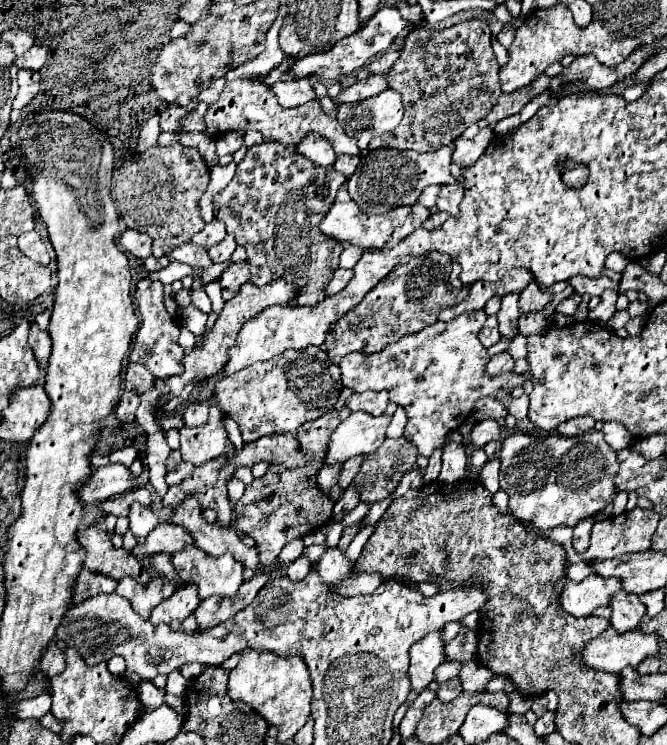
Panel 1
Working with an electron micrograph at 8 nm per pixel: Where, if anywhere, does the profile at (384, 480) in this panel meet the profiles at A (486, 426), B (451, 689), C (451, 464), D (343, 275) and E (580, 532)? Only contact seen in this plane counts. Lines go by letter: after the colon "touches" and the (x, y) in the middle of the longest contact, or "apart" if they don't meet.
A: apart
B: apart
C: apart
D: apart
E: apart

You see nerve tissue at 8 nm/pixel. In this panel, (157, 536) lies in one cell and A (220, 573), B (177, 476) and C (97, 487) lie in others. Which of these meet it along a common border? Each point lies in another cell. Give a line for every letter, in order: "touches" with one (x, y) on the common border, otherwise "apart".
A: touches (183, 548)
B: apart
C: apart

